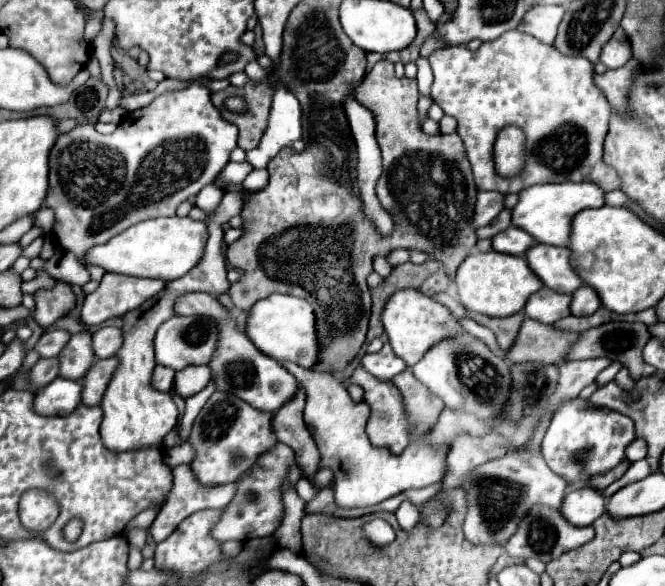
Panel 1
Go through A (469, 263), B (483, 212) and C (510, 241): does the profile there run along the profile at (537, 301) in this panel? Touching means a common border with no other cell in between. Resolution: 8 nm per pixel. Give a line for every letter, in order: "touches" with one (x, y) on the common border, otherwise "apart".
A: touches (530, 296)
B: apart
C: apart

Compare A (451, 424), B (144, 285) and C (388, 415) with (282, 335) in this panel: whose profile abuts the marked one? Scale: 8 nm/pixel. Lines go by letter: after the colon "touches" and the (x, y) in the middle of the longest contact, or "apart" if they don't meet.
A: touches (296, 364)
B: apart
C: apart

